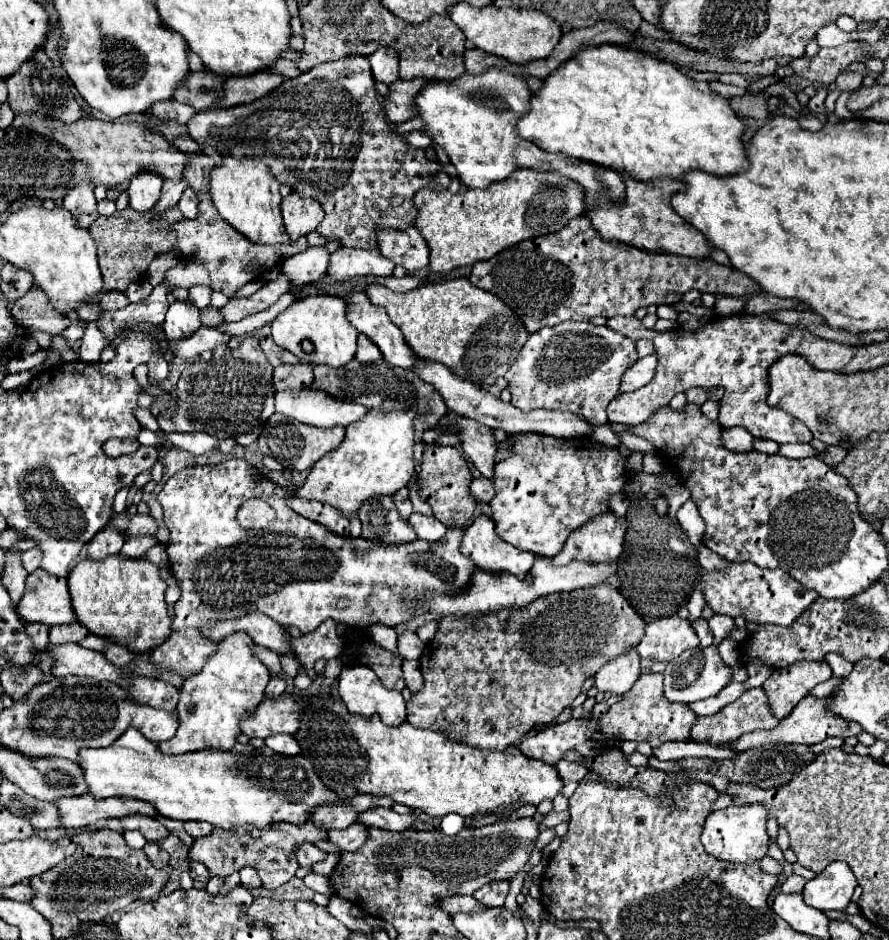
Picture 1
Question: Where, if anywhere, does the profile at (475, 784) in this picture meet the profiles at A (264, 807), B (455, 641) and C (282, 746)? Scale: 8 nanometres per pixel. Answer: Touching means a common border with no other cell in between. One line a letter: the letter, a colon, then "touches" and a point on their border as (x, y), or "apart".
A: touches (320, 778)
B: touches (458, 742)
C: touches (298, 743)

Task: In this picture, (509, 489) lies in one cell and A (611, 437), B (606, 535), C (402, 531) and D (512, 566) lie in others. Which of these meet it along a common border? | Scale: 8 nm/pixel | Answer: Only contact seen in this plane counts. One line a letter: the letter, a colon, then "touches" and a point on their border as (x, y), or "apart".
A: touches (602, 443)
B: touches (578, 529)
C: apart
D: touches (508, 542)

